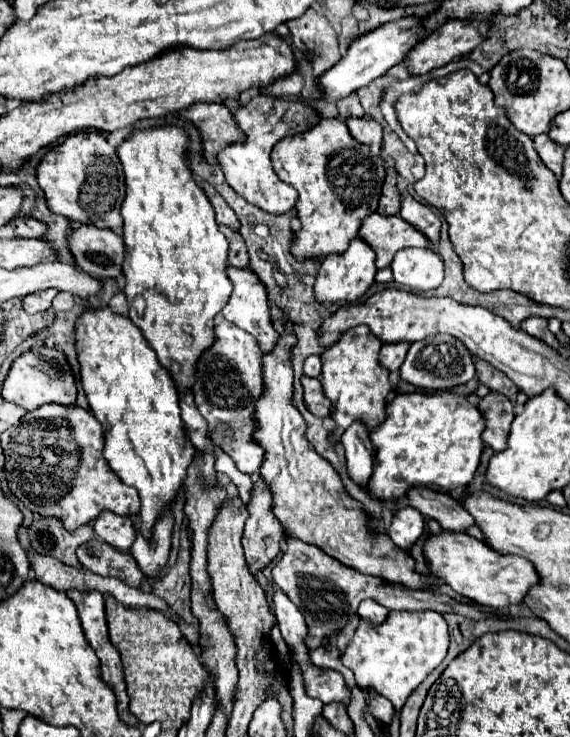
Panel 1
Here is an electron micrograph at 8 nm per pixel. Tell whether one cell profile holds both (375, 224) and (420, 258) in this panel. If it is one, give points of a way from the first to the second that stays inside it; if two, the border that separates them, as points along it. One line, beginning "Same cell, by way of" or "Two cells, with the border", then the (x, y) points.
Two cells, with the border (389, 267), (392, 264), (394, 255), (397, 255), (402, 249), (431, 247)

